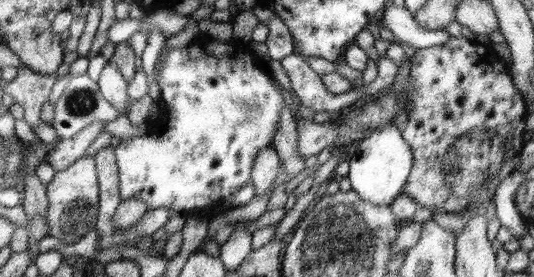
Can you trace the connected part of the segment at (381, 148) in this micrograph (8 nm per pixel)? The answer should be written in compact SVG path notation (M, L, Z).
M392 124L362 139L358 148L350 148L346 160L350 165L347 177L352 183L351 190L374 206L390 206L394 200L404 194L406 181L413 171L413 148L400 130Z

